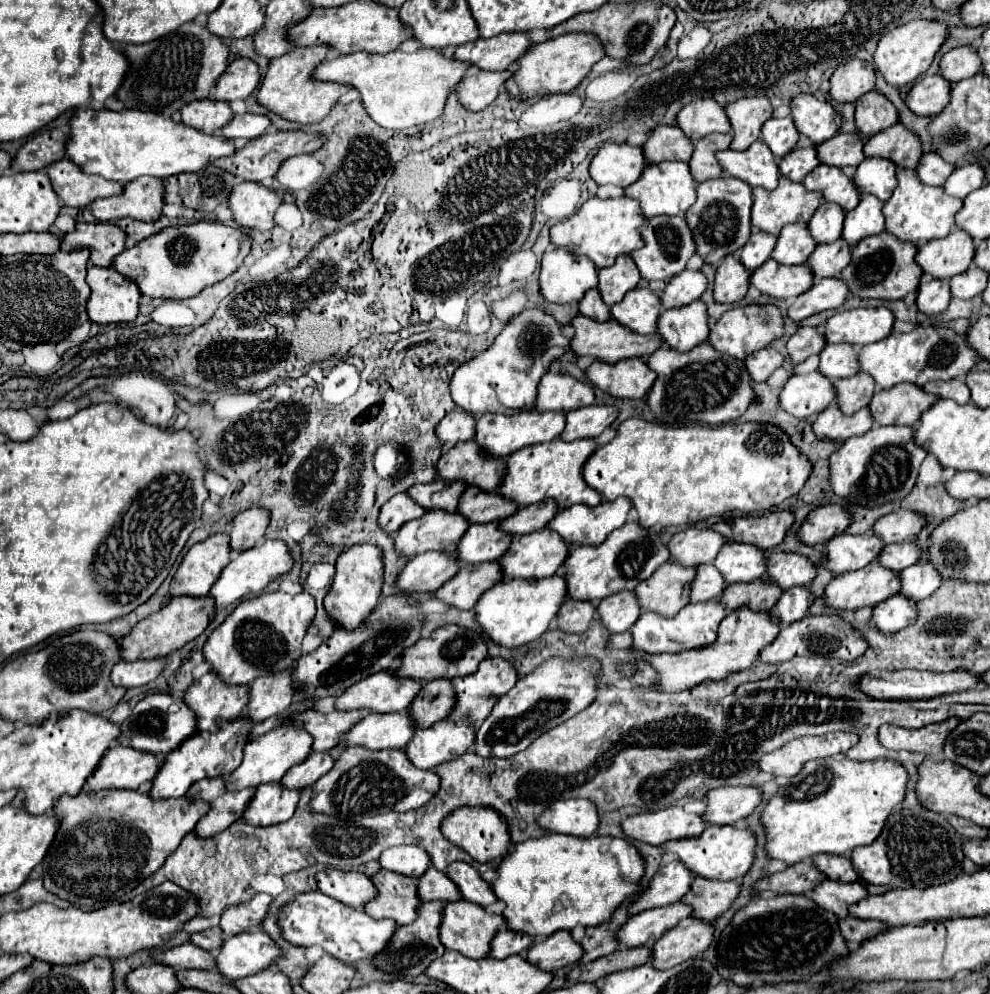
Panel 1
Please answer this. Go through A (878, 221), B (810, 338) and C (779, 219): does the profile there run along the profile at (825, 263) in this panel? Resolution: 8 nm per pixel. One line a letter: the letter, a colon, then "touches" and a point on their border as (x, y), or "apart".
A: touches (846, 240)
B: apart
C: apart

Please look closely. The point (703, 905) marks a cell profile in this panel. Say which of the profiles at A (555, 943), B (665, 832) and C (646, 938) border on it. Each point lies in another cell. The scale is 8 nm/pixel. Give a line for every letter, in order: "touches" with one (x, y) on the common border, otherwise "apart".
A: apart
B: apart
C: touches (688, 906)

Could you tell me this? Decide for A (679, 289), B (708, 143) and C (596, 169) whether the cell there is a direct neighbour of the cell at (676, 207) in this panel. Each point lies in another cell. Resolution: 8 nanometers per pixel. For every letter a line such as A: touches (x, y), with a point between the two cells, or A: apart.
A: apart
B: touches (691, 174)
C: touches (639, 178)

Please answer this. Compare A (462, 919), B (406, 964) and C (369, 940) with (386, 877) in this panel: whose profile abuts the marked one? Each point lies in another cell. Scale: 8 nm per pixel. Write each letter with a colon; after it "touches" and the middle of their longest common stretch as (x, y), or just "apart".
A: apart
B: touches (414, 919)
C: touches (379, 919)

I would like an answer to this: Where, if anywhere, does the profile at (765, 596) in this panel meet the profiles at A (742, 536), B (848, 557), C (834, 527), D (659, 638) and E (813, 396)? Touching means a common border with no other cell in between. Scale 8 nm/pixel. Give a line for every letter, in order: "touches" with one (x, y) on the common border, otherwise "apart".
A: apart
B: apart
C: apart
D: touches (724, 604)
E: apart

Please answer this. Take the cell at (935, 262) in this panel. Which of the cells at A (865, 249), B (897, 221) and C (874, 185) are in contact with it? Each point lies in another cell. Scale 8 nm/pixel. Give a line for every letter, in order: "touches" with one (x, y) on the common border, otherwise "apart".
A: touches (917, 262)
B: touches (937, 238)
C: apart

